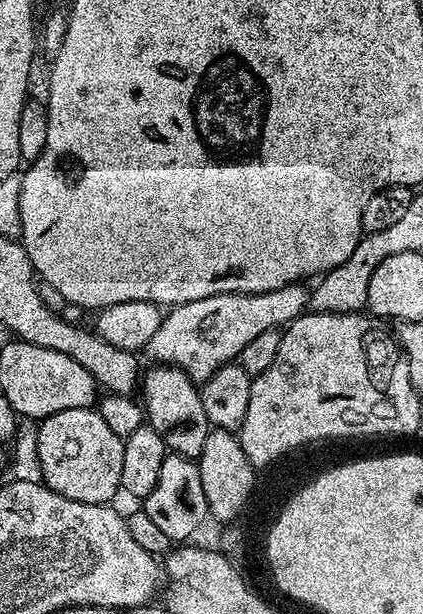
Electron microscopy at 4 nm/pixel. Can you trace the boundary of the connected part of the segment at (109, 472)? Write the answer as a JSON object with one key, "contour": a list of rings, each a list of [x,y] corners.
{"contour":[[[67,408],[67,412],[55,412],[40,419],[37,427],[37,448],[44,485],[67,500],[83,504],[109,504],[114,501],[112,498],[121,490],[124,447],[122,438],[111,432],[111,427],[103,421],[97,408]]]}

